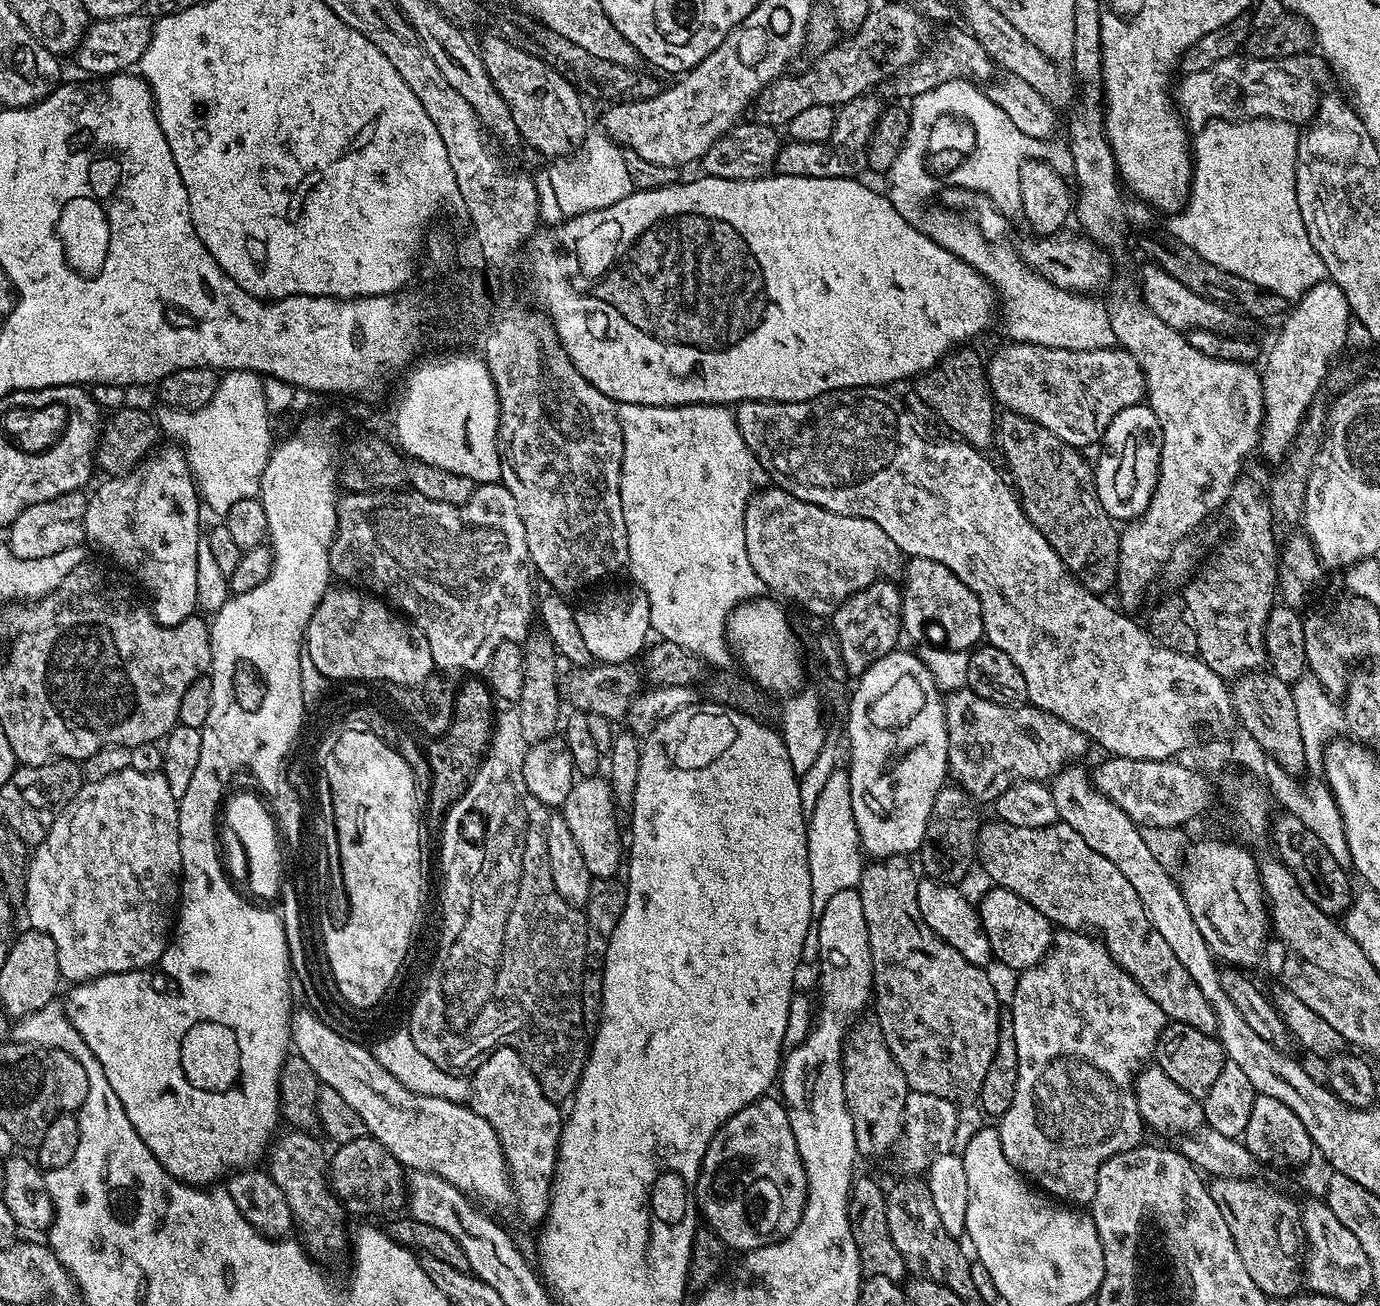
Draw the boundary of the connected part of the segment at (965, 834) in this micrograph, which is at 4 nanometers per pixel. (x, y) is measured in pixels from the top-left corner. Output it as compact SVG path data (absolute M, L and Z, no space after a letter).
M955 786L941 788L930 818L926 822L926 834L918 853L919 867L924 867L923 875L943 884L959 885L960 879L968 872L968 867L976 860L976 833L980 831L982 817L976 813L977 801Z

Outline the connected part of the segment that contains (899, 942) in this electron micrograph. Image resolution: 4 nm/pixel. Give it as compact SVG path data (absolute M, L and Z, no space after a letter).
M888 856L885 860L873 859L871 862L865 863L864 873L860 875L858 891L862 898L862 911L866 913L866 930L870 938L872 990L874 1005L876 1004L874 1020L875 1023L880 1025L882 1038L886 1038L886 1046L890 1050L894 1062L898 1062L898 1066L902 1070L911 1091L934 1094L938 1098L946 1098L953 1102L972 1102L980 1095L982 1082L986 1078L986 1070L990 1070L990 1062L994 1058L998 1046L998 1030L1000 1029L1000 1017L1002 1015L1000 1000L996 997L996 988L992 985L991 978L984 973L987 971L979 964L966 962L966 958L962 958L962 954L958 954L958 950L954 950L954 946L942 942L942 938L938 938L938 934L934 934L934 930L930 930L930 926L926 926L926 922L922 918L922 910L918 910L920 880L918 879L917 869L914 864L914 869L912 869L910 861L911 859L908 856Z

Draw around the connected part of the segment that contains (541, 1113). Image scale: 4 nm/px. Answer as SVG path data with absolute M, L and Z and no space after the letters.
M497 1046L479 1061L478 1067L470 1076L470 1106L498 1134L498 1142L508 1163L508 1175L512 1178L514 1204L522 1212L526 1222L541 1223L548 1212L548 1199L552 1196L552 1179L556 1173L556 1151L560 1145L562 1112L557 1104L550 1102L542 1094L538 1078L522 1062L522 1058L512 1048Z

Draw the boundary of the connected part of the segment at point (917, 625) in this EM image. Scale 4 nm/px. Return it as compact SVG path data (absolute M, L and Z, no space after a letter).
M911 557L903 565L902 595L900 597L900 618L902 628L920 642L927 638L936 646L964 651L977 647L985 639L980 599L942 562L930 558Z

